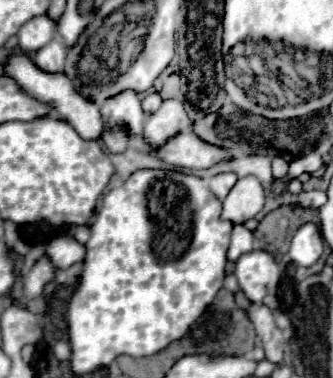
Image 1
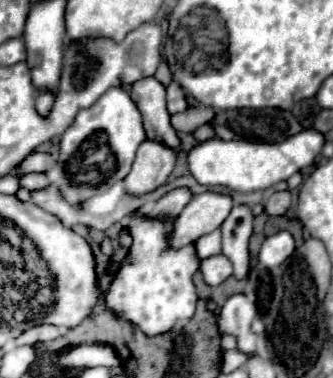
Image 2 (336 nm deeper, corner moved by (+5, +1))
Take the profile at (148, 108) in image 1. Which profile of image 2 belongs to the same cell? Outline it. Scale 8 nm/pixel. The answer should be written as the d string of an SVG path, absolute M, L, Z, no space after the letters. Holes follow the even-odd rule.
M145 77L131 85L131 97L143 115L143 125L151 141L169 145L175 153L181 149L181 139L171 125L171 115L165 107L165 85L155 77Z

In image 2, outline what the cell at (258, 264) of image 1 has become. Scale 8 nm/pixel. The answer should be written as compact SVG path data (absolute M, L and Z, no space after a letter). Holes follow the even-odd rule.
M217 255L217 257L203 259L199 265L199 271L203 273L203 279L207 285L219 285L233 275L233 265L225 255Z

